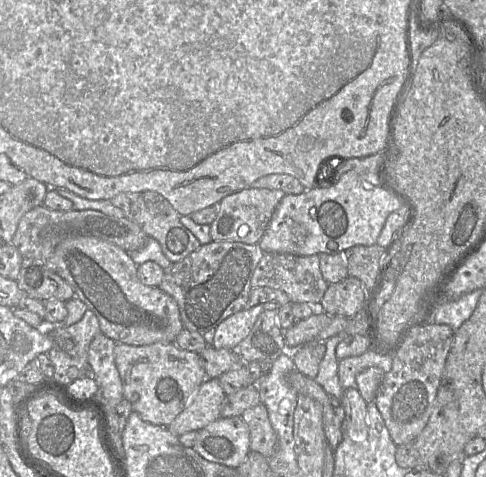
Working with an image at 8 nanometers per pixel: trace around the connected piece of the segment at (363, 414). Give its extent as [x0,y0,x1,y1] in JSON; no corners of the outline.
[341,388,368,442]

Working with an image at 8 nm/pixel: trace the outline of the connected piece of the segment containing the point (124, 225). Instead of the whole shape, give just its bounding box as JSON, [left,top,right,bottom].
[11,205,148,272]

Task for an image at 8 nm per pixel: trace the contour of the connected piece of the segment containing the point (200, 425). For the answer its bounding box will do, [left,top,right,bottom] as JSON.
[168,378,226,436]

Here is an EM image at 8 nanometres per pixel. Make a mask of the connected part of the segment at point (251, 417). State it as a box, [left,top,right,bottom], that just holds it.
[241,403,277,459]

